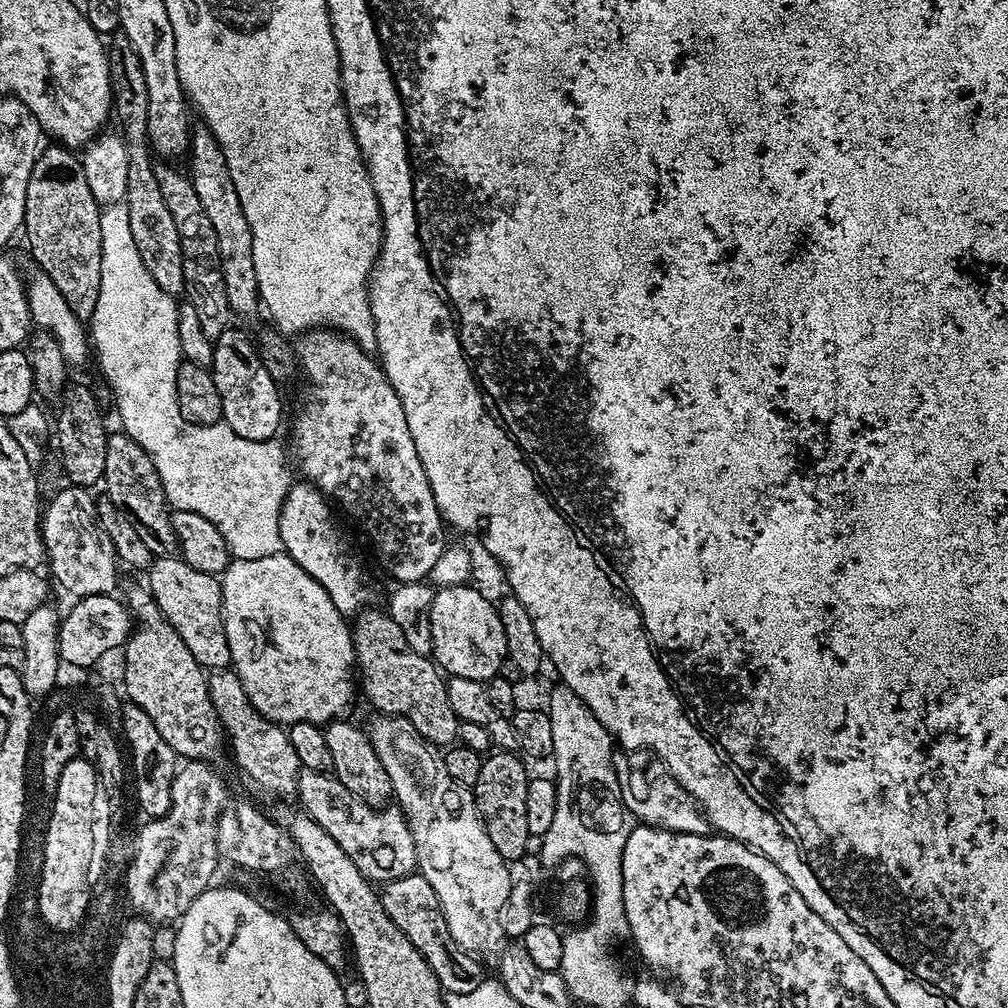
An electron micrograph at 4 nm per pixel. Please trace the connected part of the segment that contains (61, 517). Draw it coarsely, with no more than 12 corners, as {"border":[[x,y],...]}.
{"border":[[87,488],[40,522],[46,568],[72,598],[117,591],[116,551]]}

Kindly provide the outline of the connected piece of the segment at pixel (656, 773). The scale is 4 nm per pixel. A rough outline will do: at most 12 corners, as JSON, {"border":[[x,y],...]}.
{"border":[[644,750],[612,765],[645,828],[711,836],[696,799]]}

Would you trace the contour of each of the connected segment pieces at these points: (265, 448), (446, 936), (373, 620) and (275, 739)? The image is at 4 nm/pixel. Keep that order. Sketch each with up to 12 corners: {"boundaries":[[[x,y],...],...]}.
{"boundaries":[[[101,211],[94,360],[169,505],[281,551],[276,438],[182,420],[180,309]],[[424,876],[387,881],[380,902],[445,993],[482,986]],[[387,611],[351,621],[358,684],[377,713],[457,743],[445,677]],[[235,671],[208,693],[252,784],[284,798],[301,771],[288,733],[250,702]]]}

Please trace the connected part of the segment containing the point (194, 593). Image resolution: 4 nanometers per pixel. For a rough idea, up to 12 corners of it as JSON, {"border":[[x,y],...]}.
{"border":[[176,556],[153,559],[147,583],[191,652],[228,650],[224,604]]}

